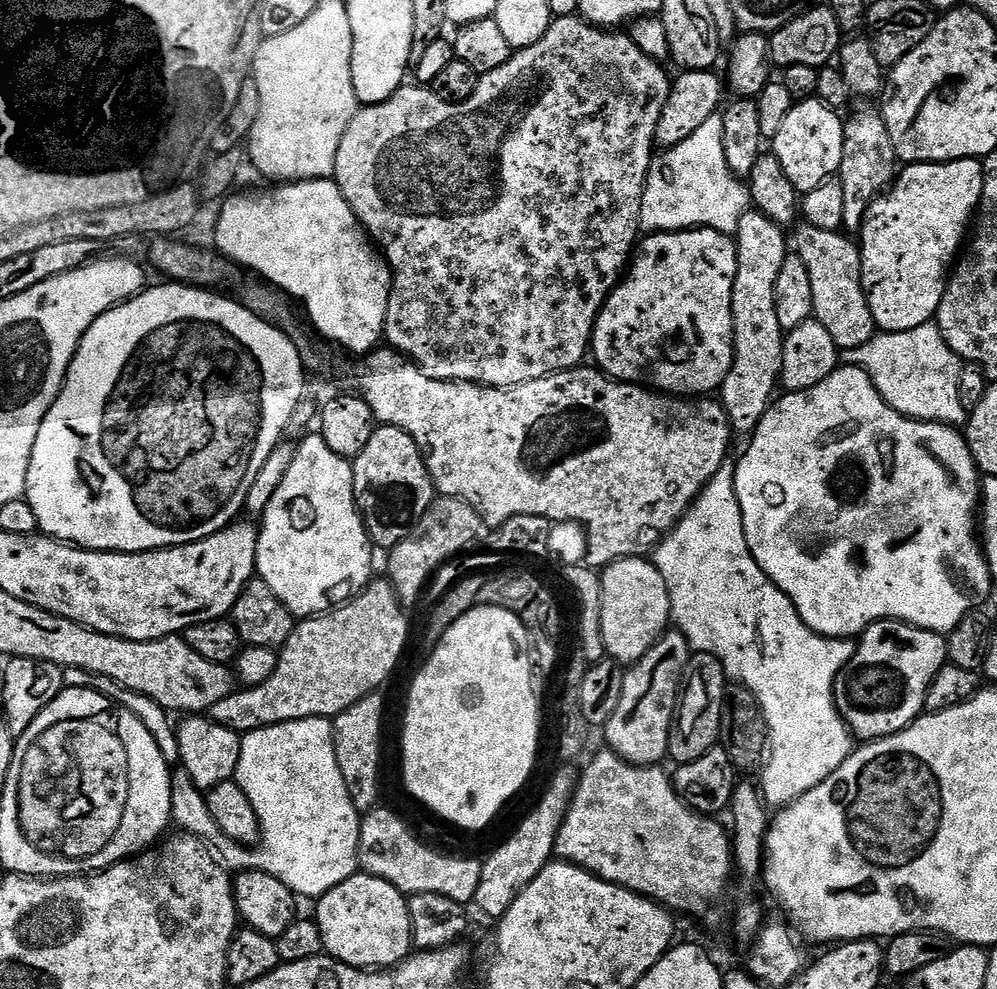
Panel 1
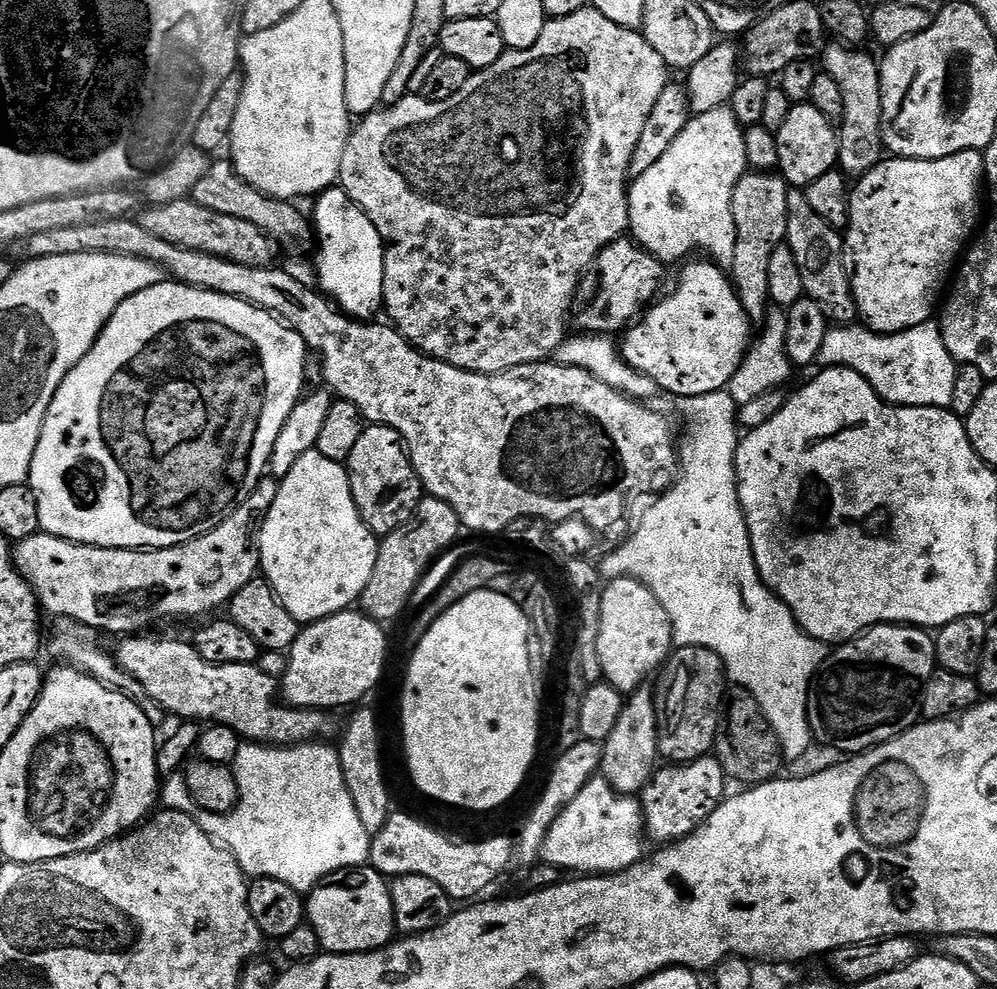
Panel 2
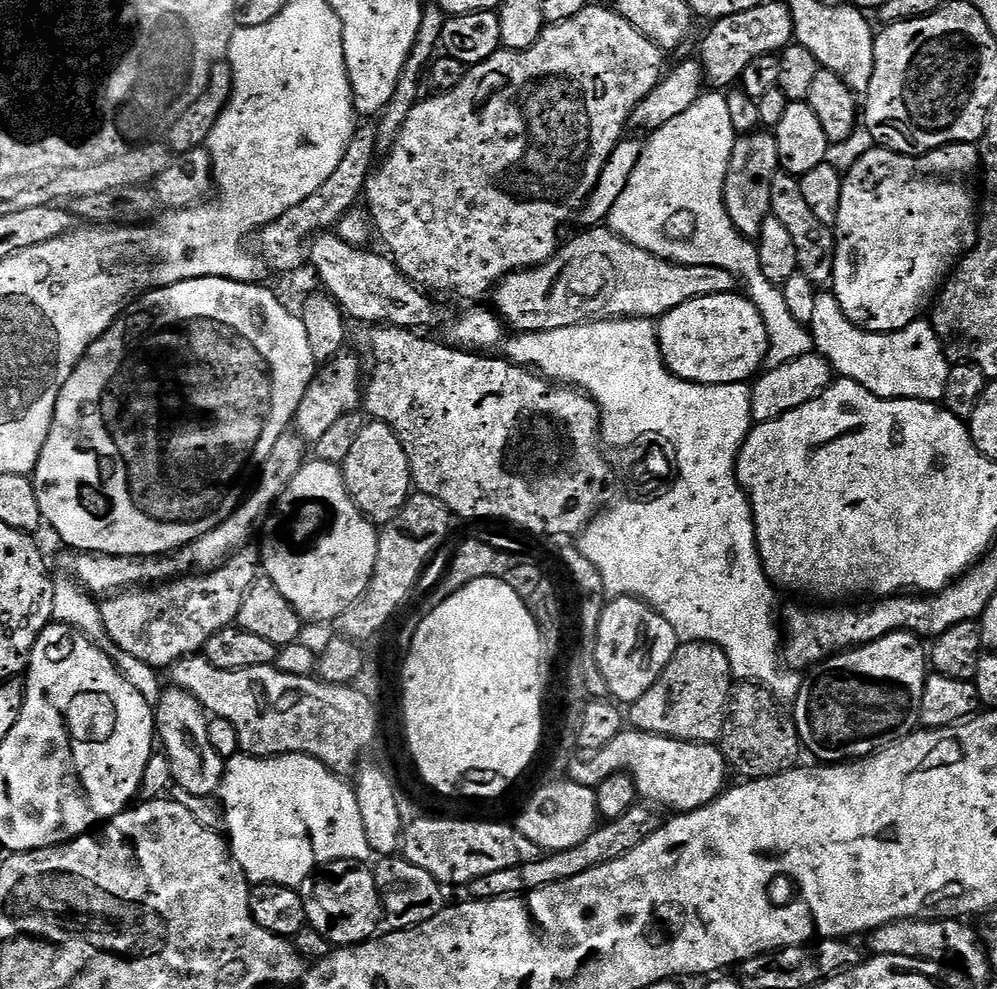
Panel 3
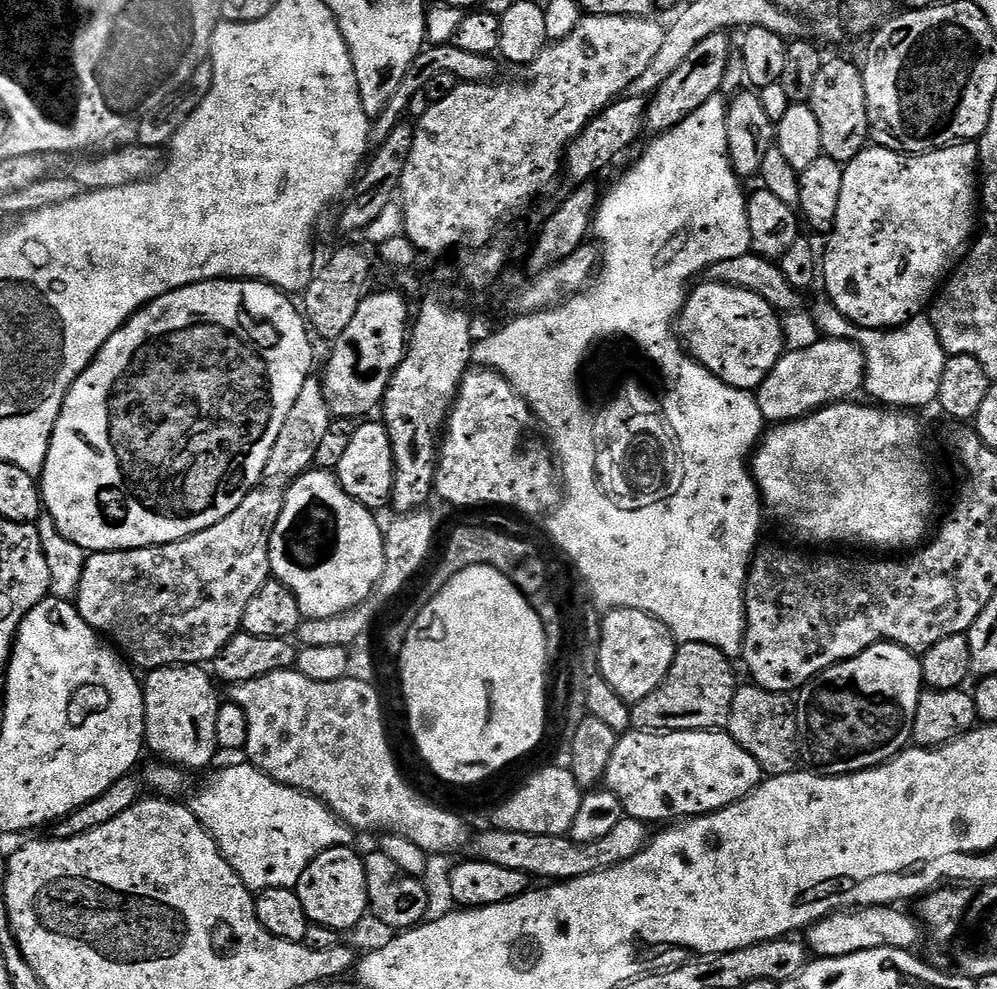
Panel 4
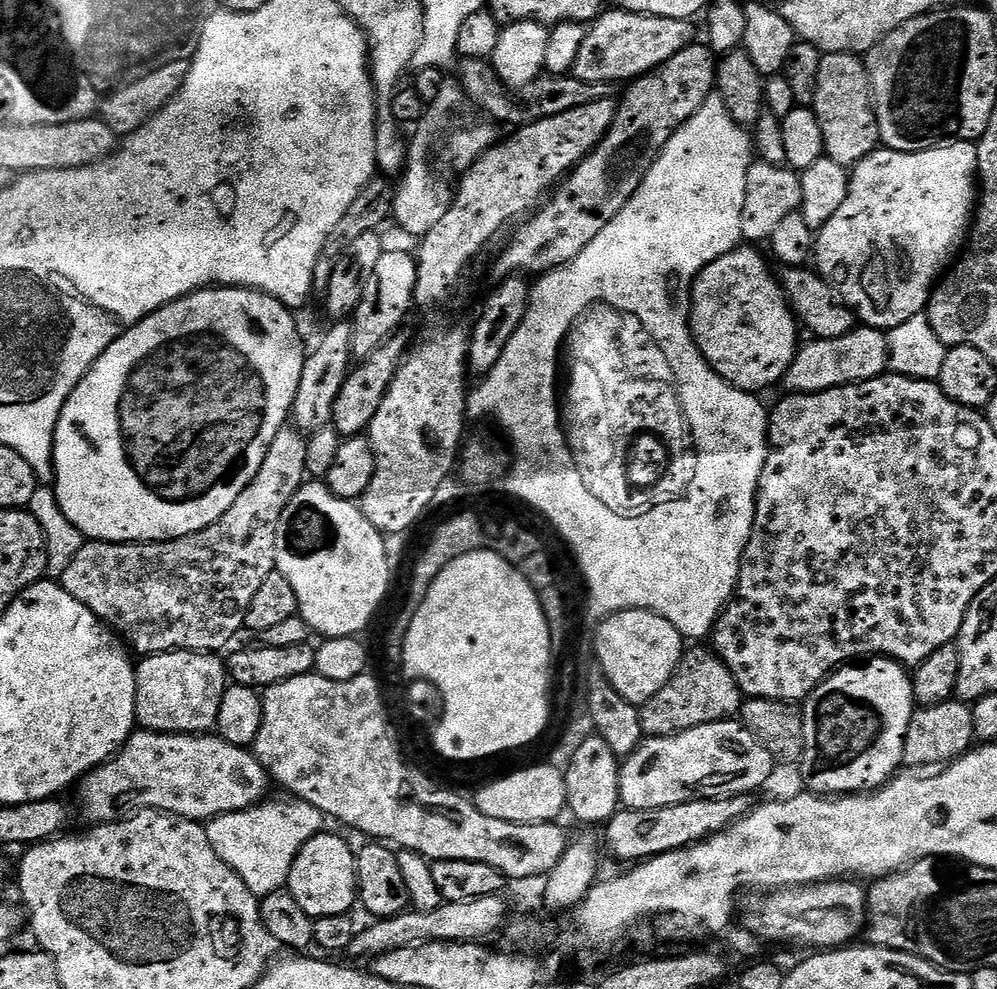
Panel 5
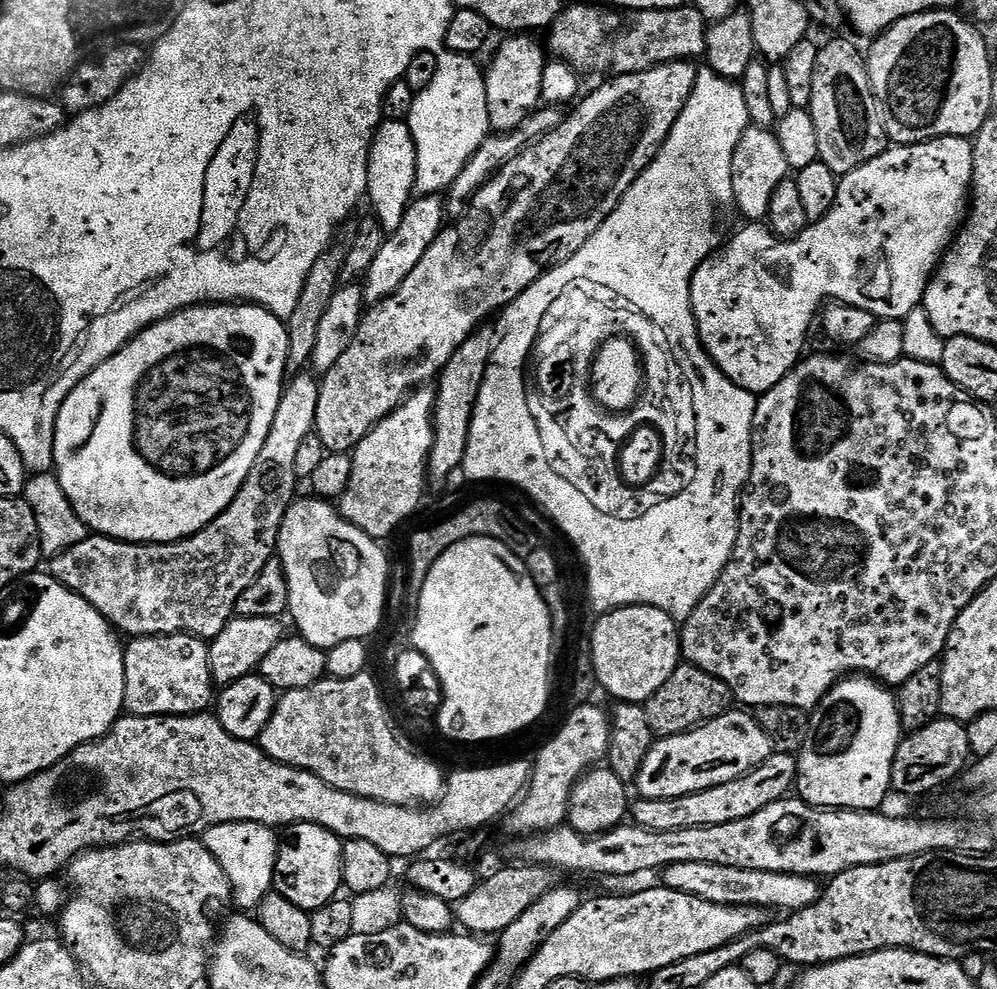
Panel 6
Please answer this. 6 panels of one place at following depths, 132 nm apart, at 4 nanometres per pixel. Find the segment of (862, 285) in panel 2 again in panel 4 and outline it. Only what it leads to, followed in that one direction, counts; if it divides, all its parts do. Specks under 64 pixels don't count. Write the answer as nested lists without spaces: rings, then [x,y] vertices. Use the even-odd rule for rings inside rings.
[[[957,142],[947,148],[934,148],[931,152],[905,154],[879,146],[865,147],[849,164],[844,165],[842,195],[838,198],[838,218],[831,232],[827,233],[828,249],[822,252],[822,284],[828,287],[827,299],[846,319],[859,328],[898,328],[915,316],[921,315],[931,305],[948,277],[956,271],[961,260],[968,255],[970,245],[978,232],[978,169],[980,146],[976,142]]]

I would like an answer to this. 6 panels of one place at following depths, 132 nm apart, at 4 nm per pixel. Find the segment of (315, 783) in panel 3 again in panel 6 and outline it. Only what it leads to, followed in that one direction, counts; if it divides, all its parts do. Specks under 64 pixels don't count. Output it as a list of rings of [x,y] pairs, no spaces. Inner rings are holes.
[[[230,822],[208,828],[202,842],[210,850],[210,854],[214,854],[218,866],[222,866],[226,878],[231,882],[234,904],[240,907],[237,909],[259,909],[262,898],[273,891],[276,883],[276,856],[280,852],[277,833],[267,824]]]

